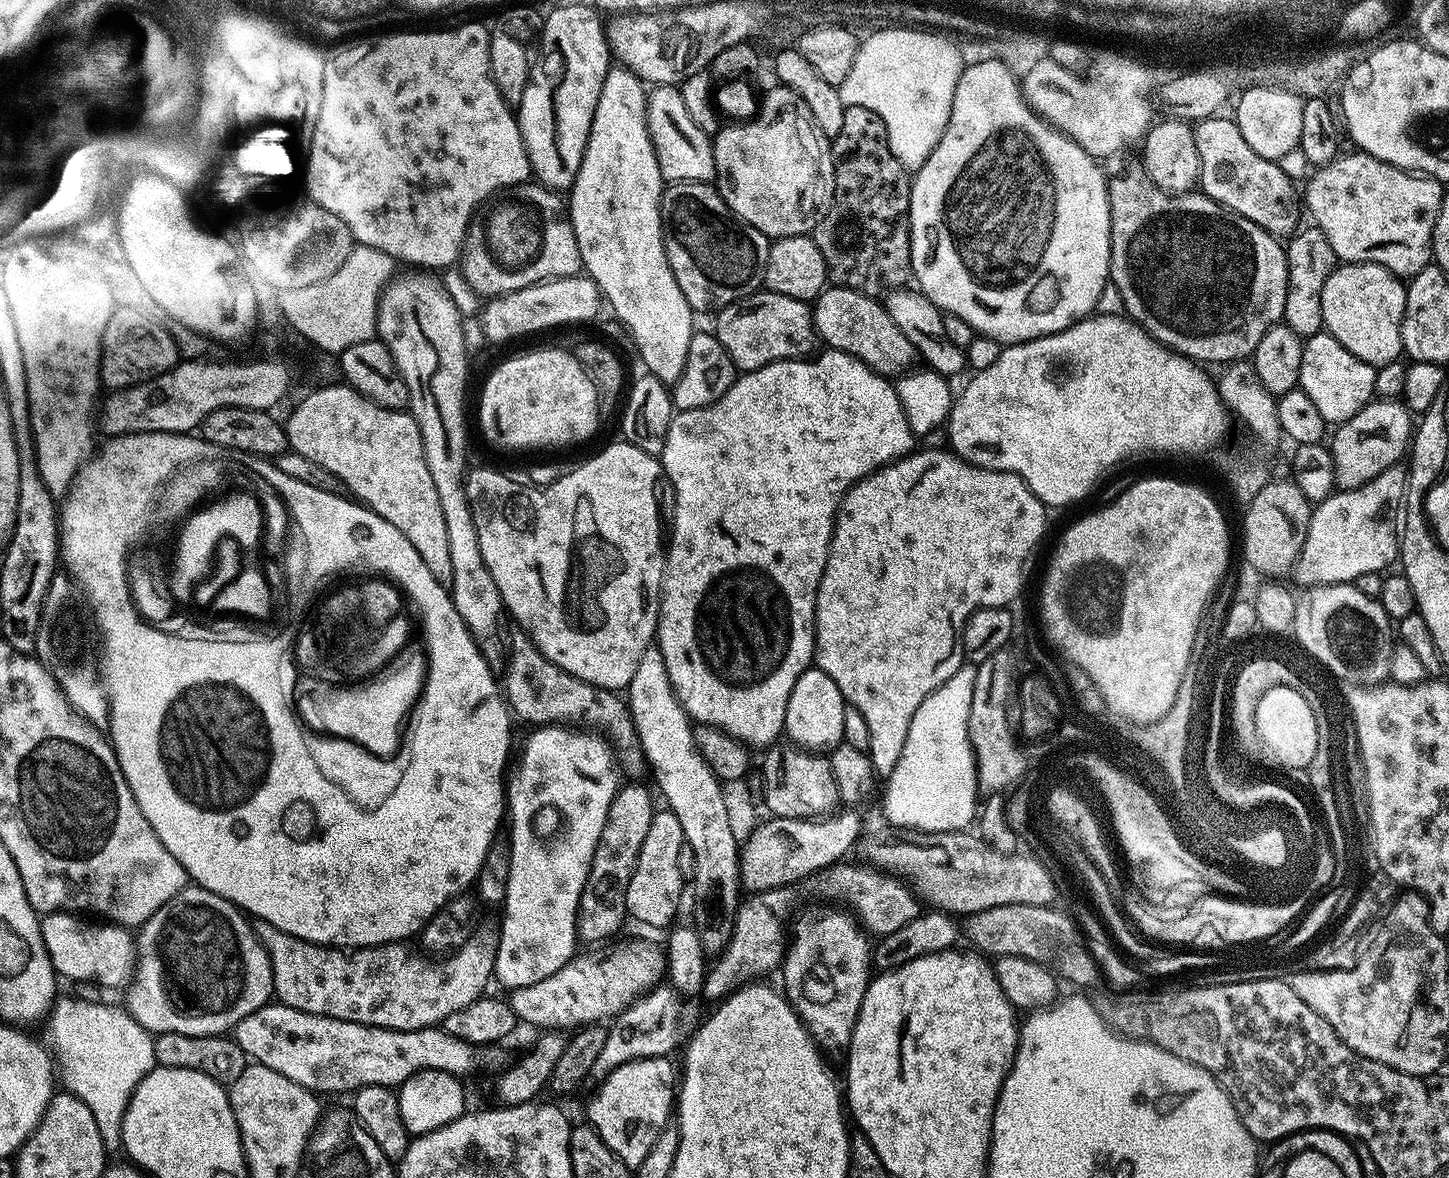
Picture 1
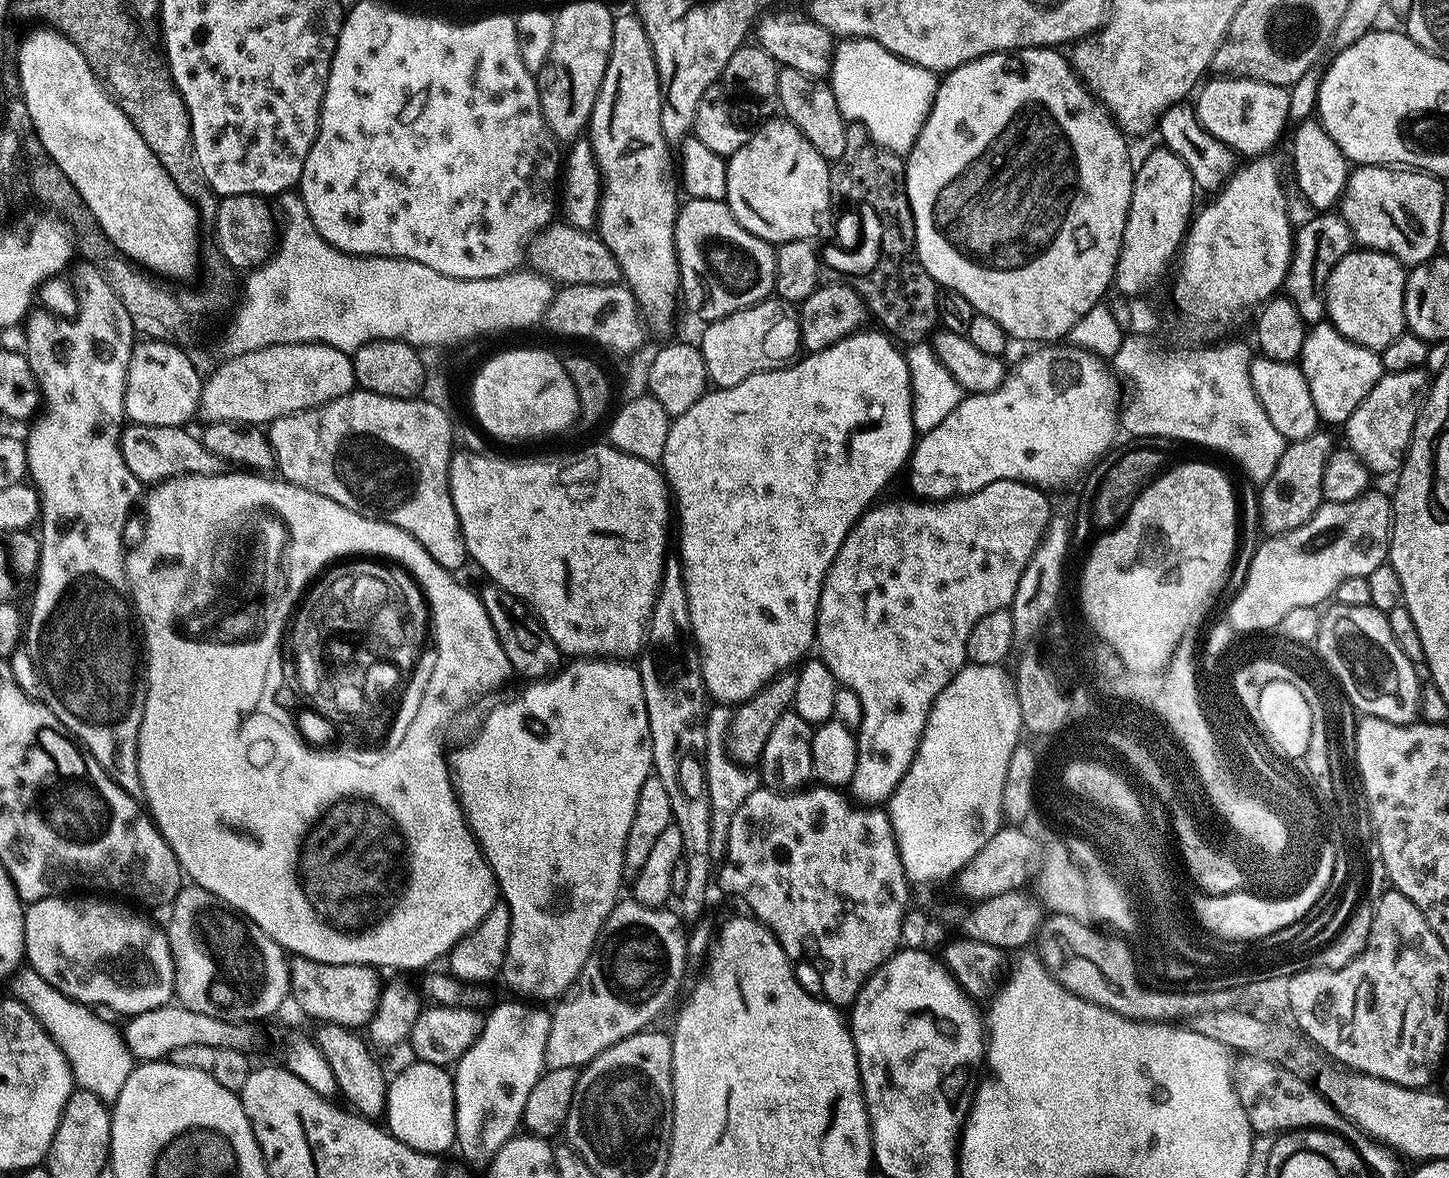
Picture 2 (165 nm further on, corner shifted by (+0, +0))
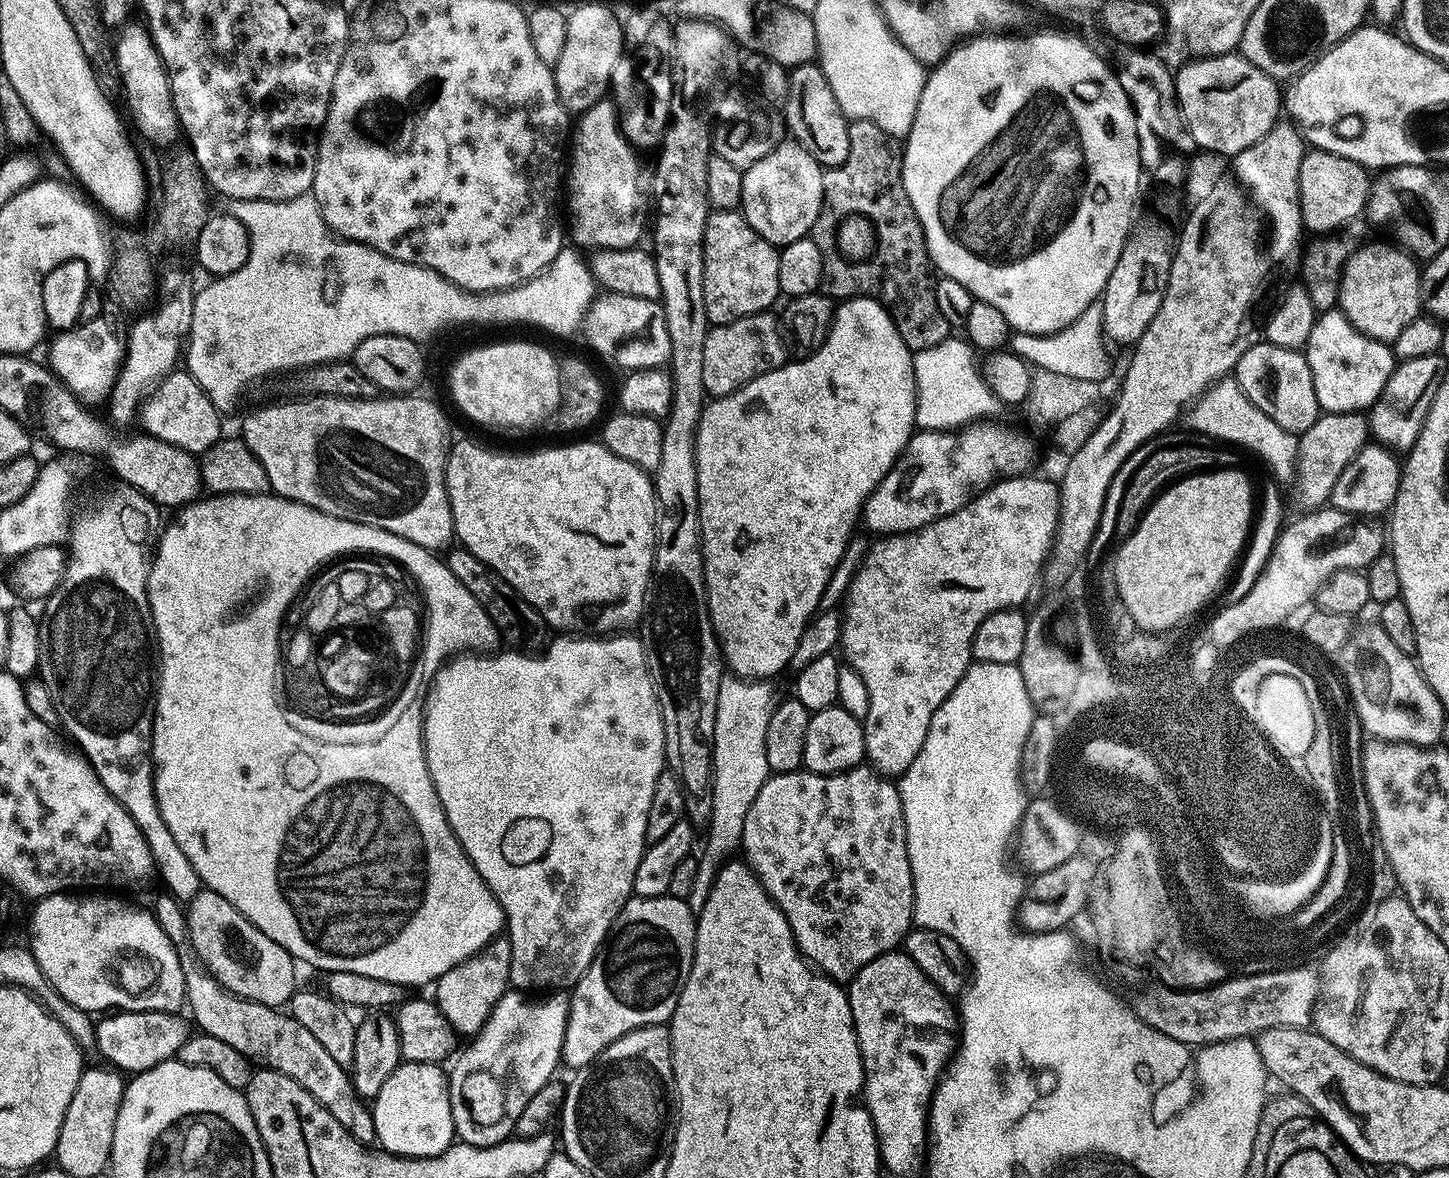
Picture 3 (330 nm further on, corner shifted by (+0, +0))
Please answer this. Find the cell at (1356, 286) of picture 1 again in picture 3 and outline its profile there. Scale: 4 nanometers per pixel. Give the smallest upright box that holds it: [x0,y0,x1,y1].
[1339,244,1422,342]

